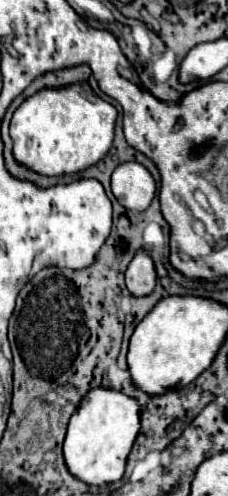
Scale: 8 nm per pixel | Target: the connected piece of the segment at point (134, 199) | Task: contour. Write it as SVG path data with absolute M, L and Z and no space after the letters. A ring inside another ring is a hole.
M122 163L110 179L112 195L128 211L144 211L156 195L156 183L140 163Z

